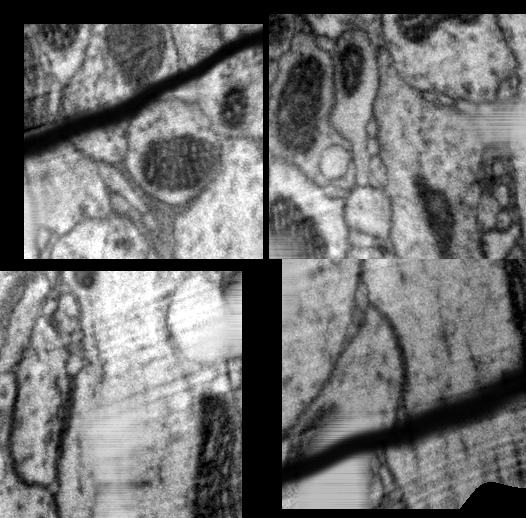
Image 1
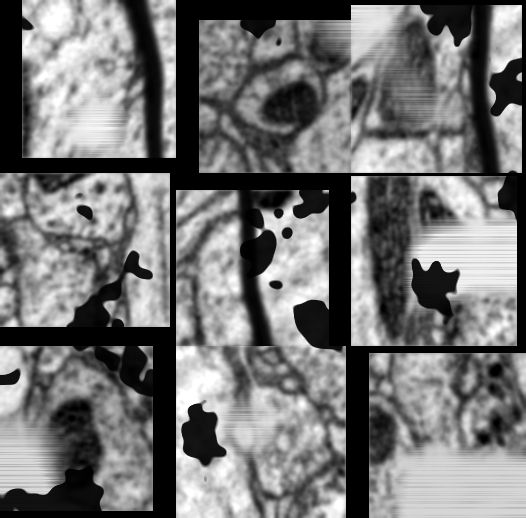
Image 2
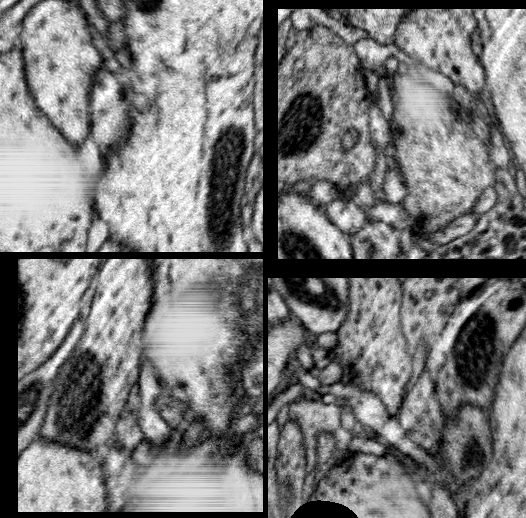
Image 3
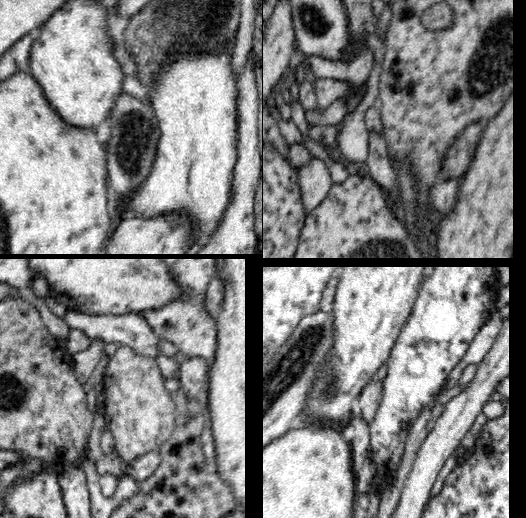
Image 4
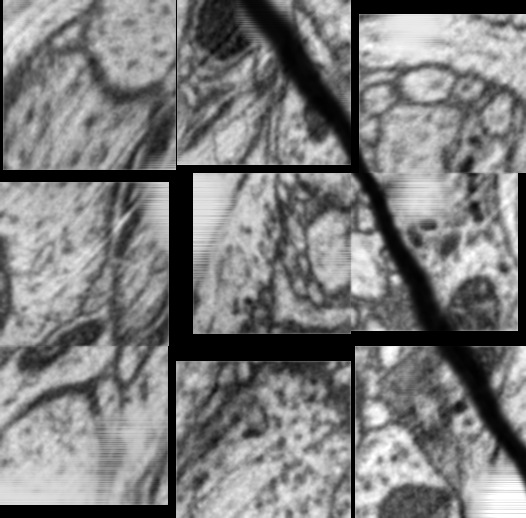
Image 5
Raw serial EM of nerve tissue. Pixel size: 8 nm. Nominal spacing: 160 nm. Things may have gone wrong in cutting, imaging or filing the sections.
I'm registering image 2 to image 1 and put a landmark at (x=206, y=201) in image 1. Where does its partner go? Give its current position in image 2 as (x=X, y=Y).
(x=308, y=134)

